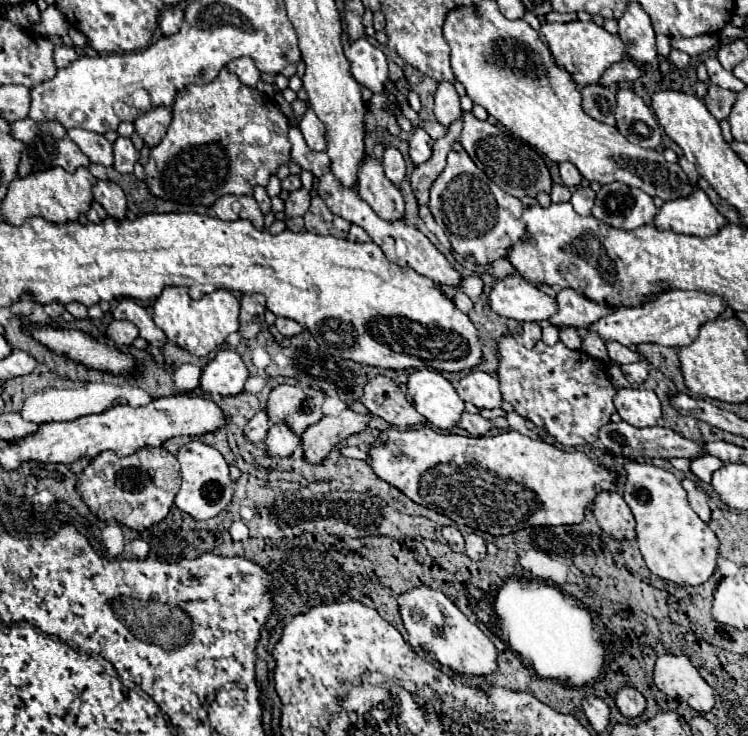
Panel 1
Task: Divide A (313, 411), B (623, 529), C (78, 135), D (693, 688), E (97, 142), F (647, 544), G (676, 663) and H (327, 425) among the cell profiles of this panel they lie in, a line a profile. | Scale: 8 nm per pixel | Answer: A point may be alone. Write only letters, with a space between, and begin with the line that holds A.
A
B
C E
D G
F
H

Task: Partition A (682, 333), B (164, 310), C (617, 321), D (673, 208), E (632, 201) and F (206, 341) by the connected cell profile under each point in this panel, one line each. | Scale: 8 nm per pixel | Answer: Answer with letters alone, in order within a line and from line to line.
A C
B F
D
E

